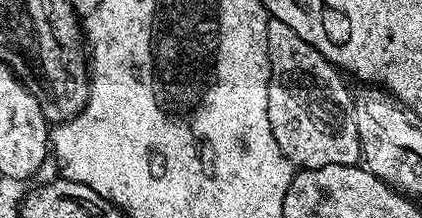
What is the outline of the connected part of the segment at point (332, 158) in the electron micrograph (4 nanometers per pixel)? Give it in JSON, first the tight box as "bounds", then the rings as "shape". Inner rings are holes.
{"bounds":[267,18,360,169],"shape":[[[268,18],[267,21],[267,52],[271,66],[269,81],[269,129],[273,129],[273,137],[277,145],[281,145],[281,153],[296,169],[310,169],[325,165],[356,165],[360,162],[359,134],[355,124],[355,105],[352,92],[347,92],[343,84],[344,76],[340,68],[330,63],[309,41],[297,37],[285,21]]]}

